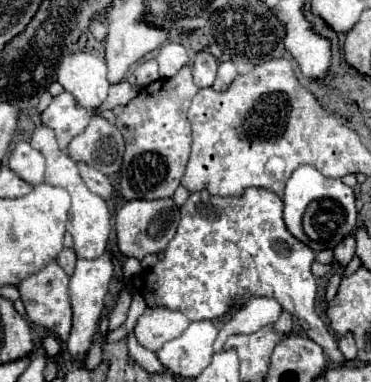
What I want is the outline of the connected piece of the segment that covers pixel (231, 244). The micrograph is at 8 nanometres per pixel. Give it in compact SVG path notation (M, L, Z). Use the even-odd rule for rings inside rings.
M250 187L240 197L216 197L216 195L210 195L206 189L190 193L188 201L180 207L182 219L174 239L168 243L164 251L164 257L150 271L142 273L144 285L140 293L146 297L146 303L150 307L162 305L166 309L182 311L190 321L216 319L226 313L232 313L250 297L258 297L258 295L274 297L282 305L282 309L298 317L308 339L318 343L332 361L346 363L346 359L338 349L336 337L326 329L324 321L316 315L316 309L314 309L316 279L310 273L314 251L302 245L286 229L282 211L284 211L282 199L276 193L260 187Z

